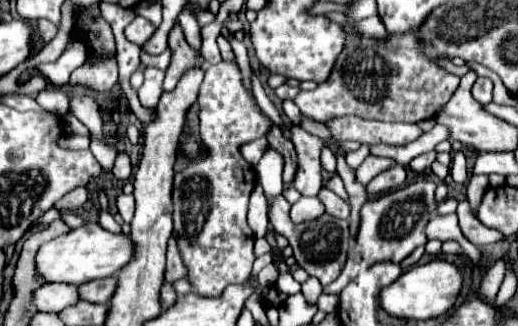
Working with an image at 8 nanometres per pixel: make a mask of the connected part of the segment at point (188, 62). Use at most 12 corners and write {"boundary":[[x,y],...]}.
{"boundary":[[180,26],[170,30],[172,64],[164,90],[178,86],[186,70],[204,66],[202,54],[184,40]]}

